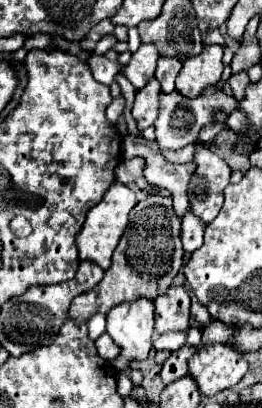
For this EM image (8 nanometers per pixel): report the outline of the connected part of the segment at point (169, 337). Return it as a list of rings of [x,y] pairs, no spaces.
[[[169,331],[158,337],[153,341],[153,347],[156,351],[168,350],[175,351],[185,345],[186,332]]]

